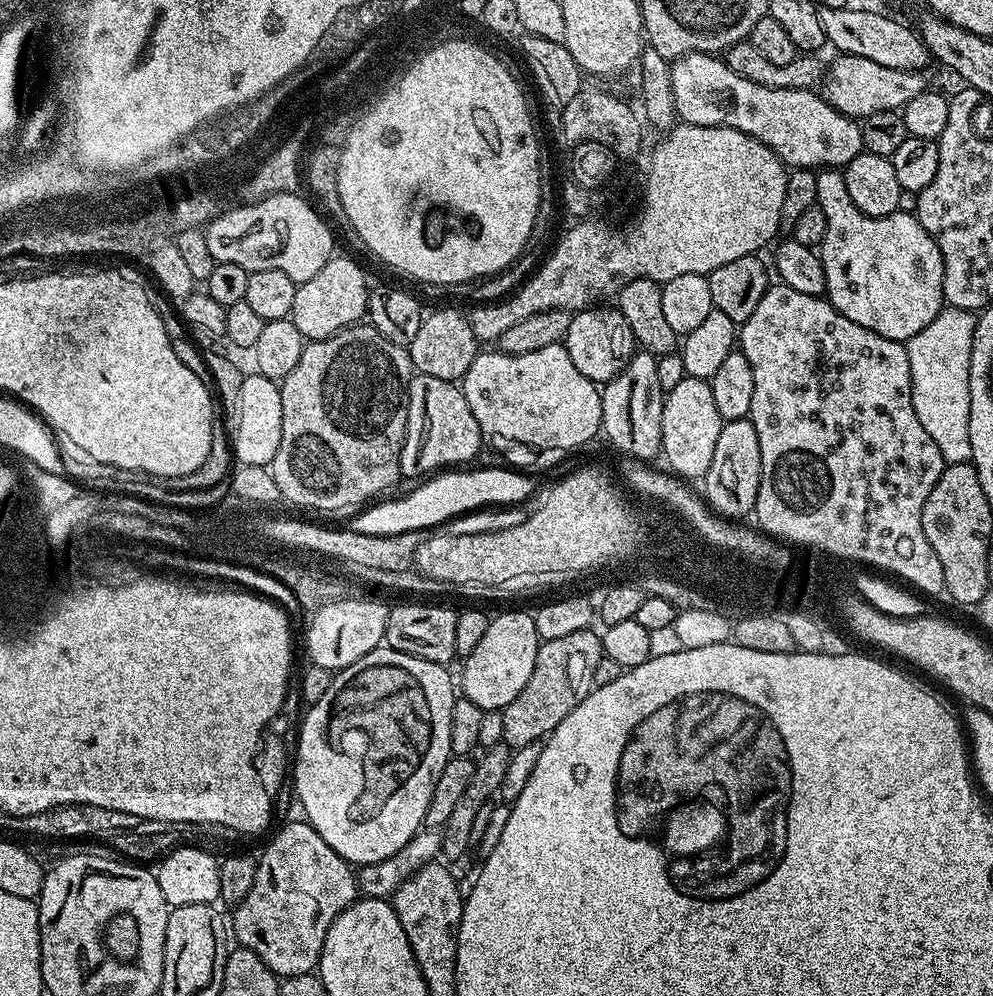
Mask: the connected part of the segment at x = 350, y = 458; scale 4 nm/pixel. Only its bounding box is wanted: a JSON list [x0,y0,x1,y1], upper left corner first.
[270,322,414,512]

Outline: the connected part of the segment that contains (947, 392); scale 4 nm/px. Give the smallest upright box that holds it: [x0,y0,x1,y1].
[906,307,977,465]

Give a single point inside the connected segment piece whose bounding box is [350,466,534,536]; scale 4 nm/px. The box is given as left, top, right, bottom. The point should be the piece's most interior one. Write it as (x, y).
(452, 493)

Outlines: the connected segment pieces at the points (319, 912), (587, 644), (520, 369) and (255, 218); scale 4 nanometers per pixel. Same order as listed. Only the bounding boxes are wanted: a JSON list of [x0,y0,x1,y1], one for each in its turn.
[[230,818,358,978],[502,627,605,749],[462,343,602,470],[204,193,334,285]]

